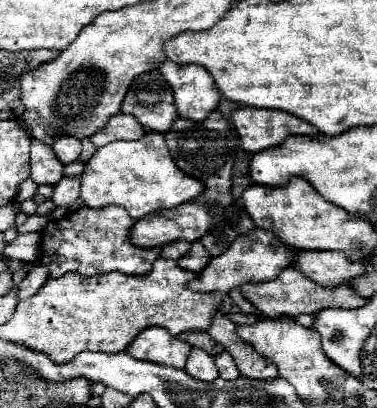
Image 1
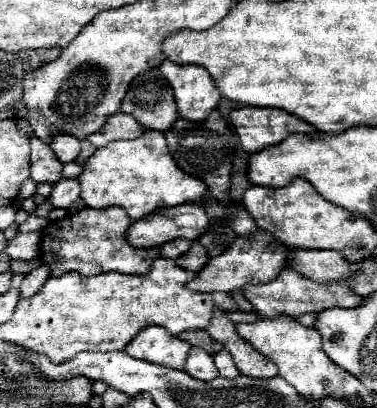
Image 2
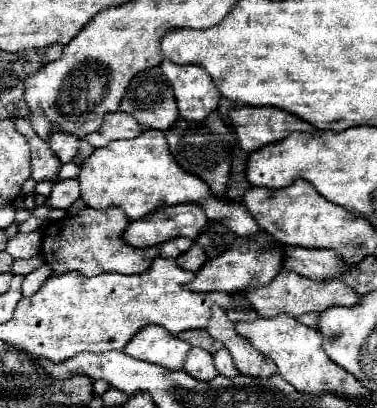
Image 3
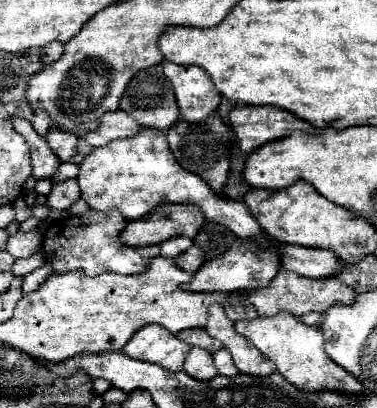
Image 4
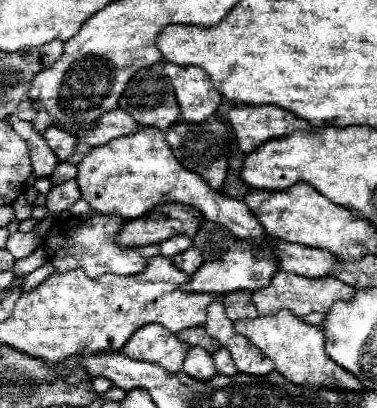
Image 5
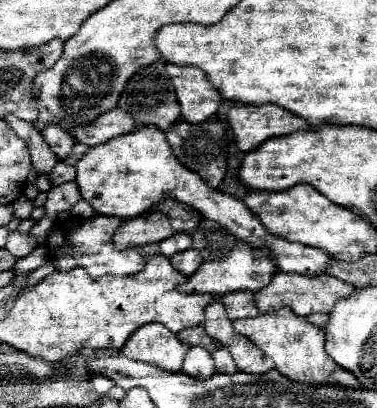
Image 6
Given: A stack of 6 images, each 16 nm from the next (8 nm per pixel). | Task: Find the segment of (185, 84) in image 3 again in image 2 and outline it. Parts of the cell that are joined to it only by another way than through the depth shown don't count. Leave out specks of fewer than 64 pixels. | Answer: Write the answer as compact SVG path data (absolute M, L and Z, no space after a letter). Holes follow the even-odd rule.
M164 60L160 64L160 70L174 88L180 118L202 122L218 106L220 92L212 76L204 68L196 64L180 66L170 60Z

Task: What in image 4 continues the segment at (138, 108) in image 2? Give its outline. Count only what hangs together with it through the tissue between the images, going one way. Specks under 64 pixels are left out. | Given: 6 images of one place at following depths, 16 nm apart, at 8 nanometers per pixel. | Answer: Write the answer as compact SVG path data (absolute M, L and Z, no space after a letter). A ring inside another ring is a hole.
M156 64L152 68L140 70L130 80L130 84L128 84L128 88L126 88L126 92L124 92L122 100L120 100L120 108L124 112L128 112L130 116L134 116L134 120L140 126L152 126L152 128L158 128L158 130L168 130L180 118L176 96L172 92L170 80L162 72L162 64Z

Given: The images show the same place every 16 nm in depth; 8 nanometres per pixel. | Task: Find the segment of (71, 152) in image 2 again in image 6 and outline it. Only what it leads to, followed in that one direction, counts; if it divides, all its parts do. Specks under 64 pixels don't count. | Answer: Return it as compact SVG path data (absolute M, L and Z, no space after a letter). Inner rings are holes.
M46 124L42 134L58 158L66 158L70 154L72 146L76 144L76 140L68 132L64 132L60 126L54 126L54 124Z

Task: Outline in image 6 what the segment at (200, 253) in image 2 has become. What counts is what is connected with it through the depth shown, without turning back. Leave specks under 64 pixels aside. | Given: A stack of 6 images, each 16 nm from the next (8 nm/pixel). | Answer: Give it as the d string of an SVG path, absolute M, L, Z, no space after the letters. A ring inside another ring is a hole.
M190 248L190 250L178 252L176 256L172 256L170 262L172 262L172 266L174 266L178 272L182 272L184 276L190 276L190 274L202 264L202 258L200 258L200 254L198 254L194 248Z

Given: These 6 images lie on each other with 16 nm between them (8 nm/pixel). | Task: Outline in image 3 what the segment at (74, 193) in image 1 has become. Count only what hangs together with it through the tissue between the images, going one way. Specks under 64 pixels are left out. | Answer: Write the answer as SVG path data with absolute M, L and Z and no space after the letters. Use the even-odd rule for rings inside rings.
M62 180L52 186L52 192L48 196L48 206L52 210L68 210L76 200L80 198L80 188L76 180Z

